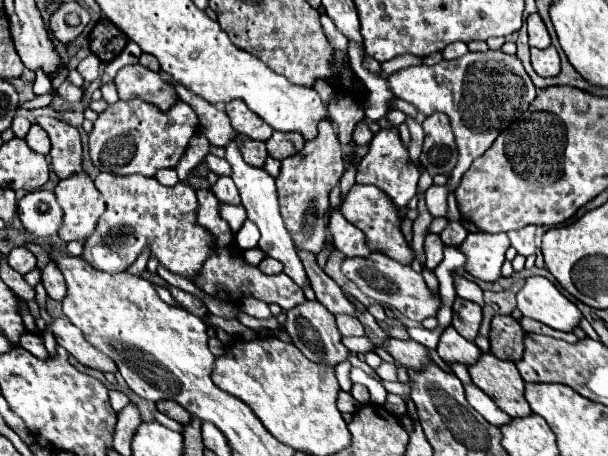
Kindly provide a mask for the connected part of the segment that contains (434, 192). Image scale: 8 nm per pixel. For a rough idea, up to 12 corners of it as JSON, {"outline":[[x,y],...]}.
{"outline":[[467,52],[387,78],[419,114],[451,120],[459,160],[447,192],[535,98],[521,60]]}

